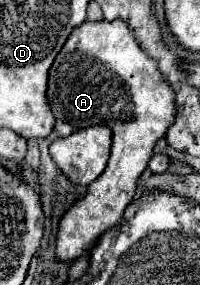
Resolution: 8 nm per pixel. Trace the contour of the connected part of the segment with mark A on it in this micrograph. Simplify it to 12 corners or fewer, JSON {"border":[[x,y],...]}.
{"border":[[85,20],[49,70],[47,102],[105,124],[103,174],[63,214],[71,266],[133,200],[173,90],[121,20]]}

